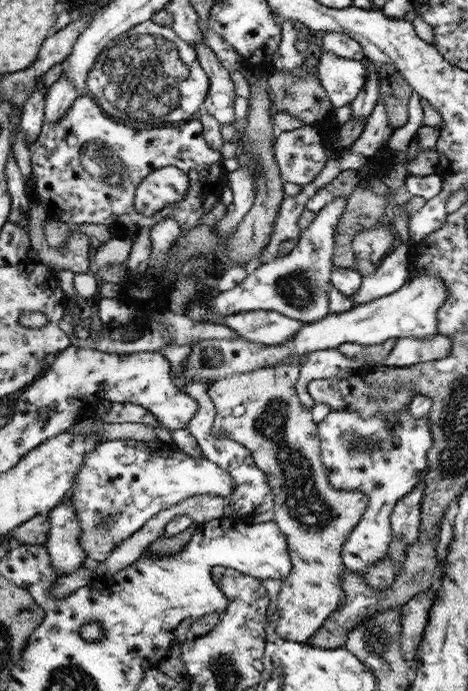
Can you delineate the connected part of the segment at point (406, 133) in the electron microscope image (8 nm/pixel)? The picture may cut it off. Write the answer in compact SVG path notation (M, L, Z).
M414 91L410 95L408 103L408 120L406 124L393 131L388 140L388 147L392 151L408 153L409 144L423 125L423 109L420 105L421 96Z

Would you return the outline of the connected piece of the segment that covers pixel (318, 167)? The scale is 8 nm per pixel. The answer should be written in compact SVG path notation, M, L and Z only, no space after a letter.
M304 125L293 131L277 132L274 156L285 183L306 186L325 167L327 148L320 141L316 125Z

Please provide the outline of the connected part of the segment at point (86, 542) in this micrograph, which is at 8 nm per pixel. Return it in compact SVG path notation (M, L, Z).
M160 438L147 444L138 440L108 440L88 453L68 498L73 500L77 519L83 528L81 544L87 558L100 563L108 559L123 540L140 531L154 515L196 495L212 495L227 500L235 488L233 482L227 468L223 469L207 455L196 460L184 454L175 444L161 442Z

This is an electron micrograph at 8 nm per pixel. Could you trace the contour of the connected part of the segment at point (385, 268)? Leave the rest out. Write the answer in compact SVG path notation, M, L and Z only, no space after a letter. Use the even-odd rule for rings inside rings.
M406 244L394 247L372 274L363 277L358 292L347 296L348 300L358 306L396 292L411 277L409 249Z

